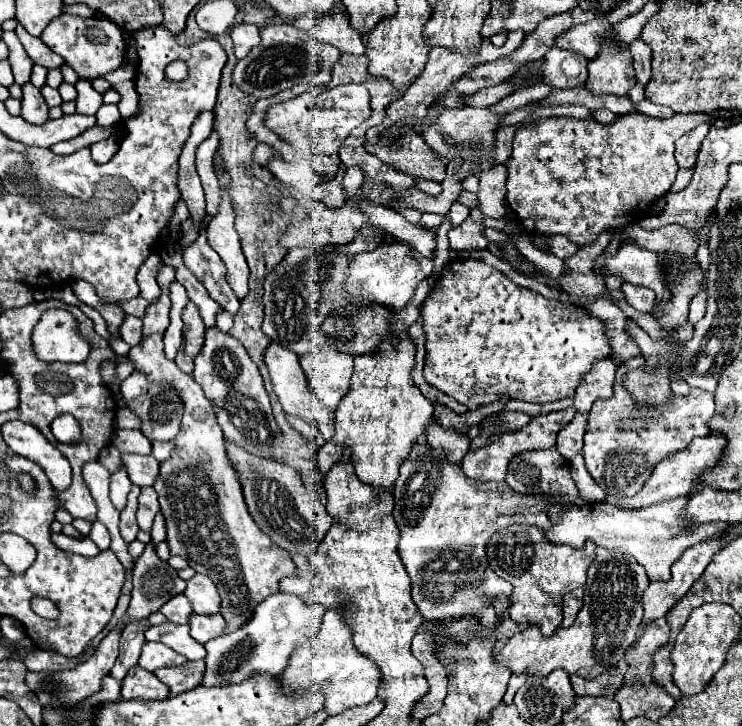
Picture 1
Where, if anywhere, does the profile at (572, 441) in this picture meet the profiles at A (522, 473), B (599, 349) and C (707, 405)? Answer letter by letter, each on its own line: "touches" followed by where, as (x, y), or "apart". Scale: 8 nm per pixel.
A: touches (561, 453)
B: apart
C: touches (584, 433)

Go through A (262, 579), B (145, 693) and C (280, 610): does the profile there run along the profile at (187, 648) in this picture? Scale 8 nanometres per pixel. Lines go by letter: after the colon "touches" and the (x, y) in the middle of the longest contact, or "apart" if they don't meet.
A: apart
B: apart
C: touches (205, 651)

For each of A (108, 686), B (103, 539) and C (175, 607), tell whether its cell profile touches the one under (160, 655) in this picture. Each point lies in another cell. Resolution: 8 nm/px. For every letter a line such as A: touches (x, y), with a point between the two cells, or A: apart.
A: apart
B: apart
C: apart

